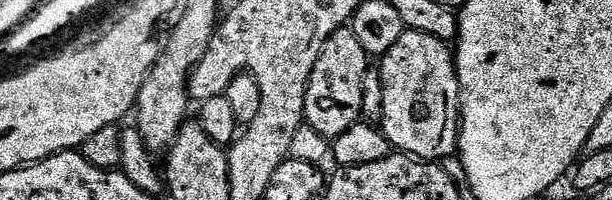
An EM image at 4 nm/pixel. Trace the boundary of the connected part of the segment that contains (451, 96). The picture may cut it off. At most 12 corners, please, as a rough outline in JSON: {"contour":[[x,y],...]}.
{"contour":[[407,30],[381,57],[380,131],[427,162],[455,155],[451,45]]}

